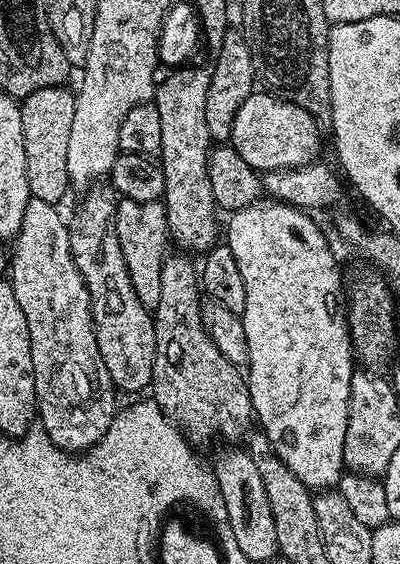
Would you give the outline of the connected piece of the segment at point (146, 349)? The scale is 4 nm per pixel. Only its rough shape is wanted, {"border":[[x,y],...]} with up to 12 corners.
{"border":[[107,186],[69,230],[117,392],[151,388],[154,315],[130,285]]}

